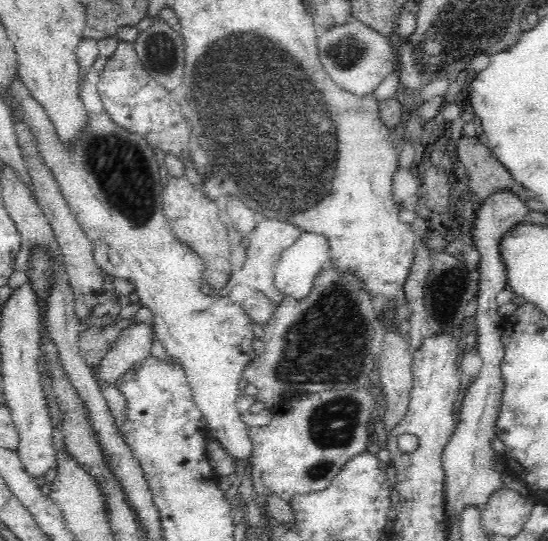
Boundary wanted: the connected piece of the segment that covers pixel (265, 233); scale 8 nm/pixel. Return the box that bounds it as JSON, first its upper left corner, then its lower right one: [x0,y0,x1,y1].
[216,219,304,304]

